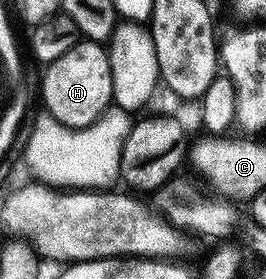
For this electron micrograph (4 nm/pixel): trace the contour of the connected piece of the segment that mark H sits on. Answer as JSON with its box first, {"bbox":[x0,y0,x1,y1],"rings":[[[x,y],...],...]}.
{"bbox":[42,41,114,127],"rings":[[[80,41],[72,49],[68,49],[68,53],[64,53],[60,57],[56,57],[56,61],[45,64],[43,71],[46,71],[42,75],[42,99],[46,102],[45,110],[52,113],[54,119],[60,121],[64,125],[68,125],[69,127],[87,127],[88,125],[92,125],[99,117],[105,115],[108,108],[111,106],[114,98],[114,90],[112,89],[112,65],[110,64],[110,57],[107,48],[103,46],[101,42]]]}

